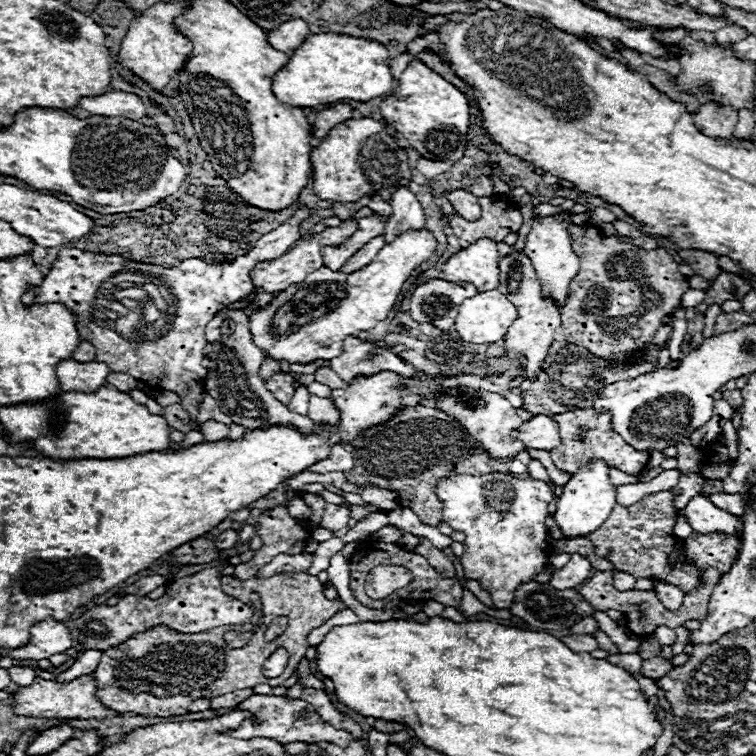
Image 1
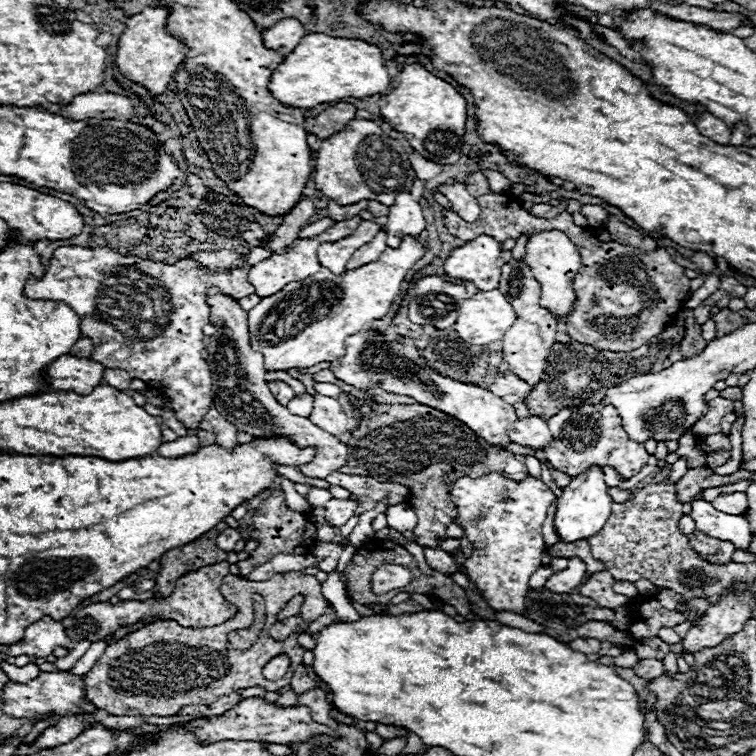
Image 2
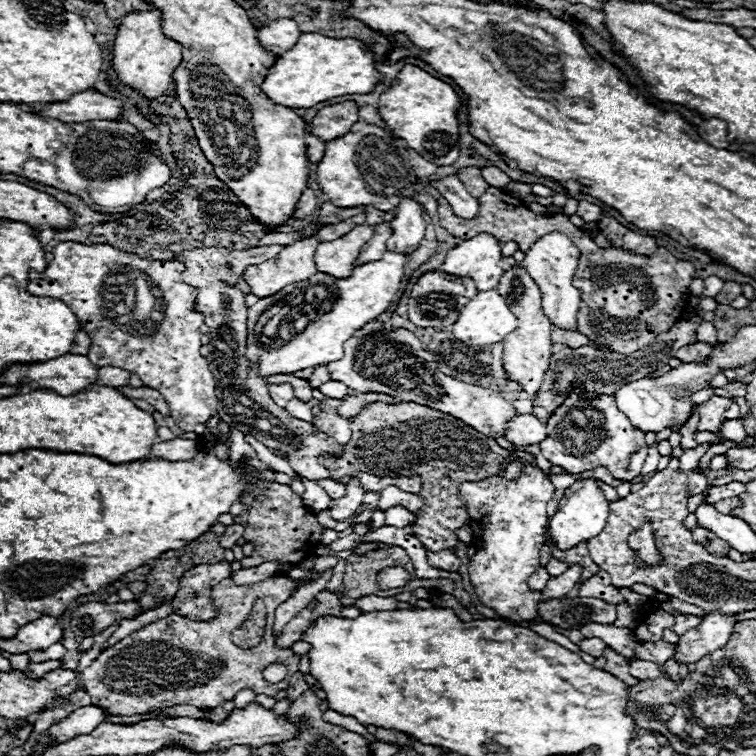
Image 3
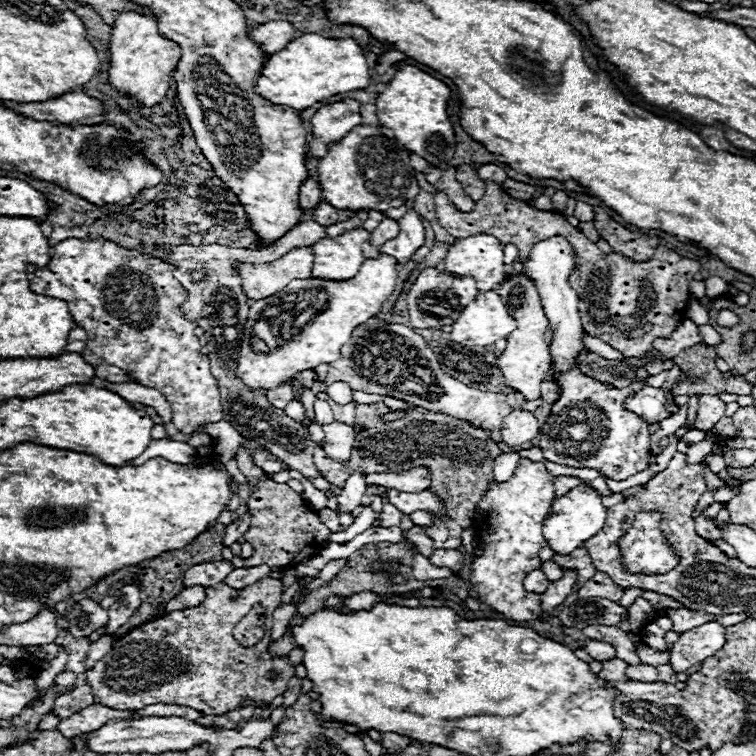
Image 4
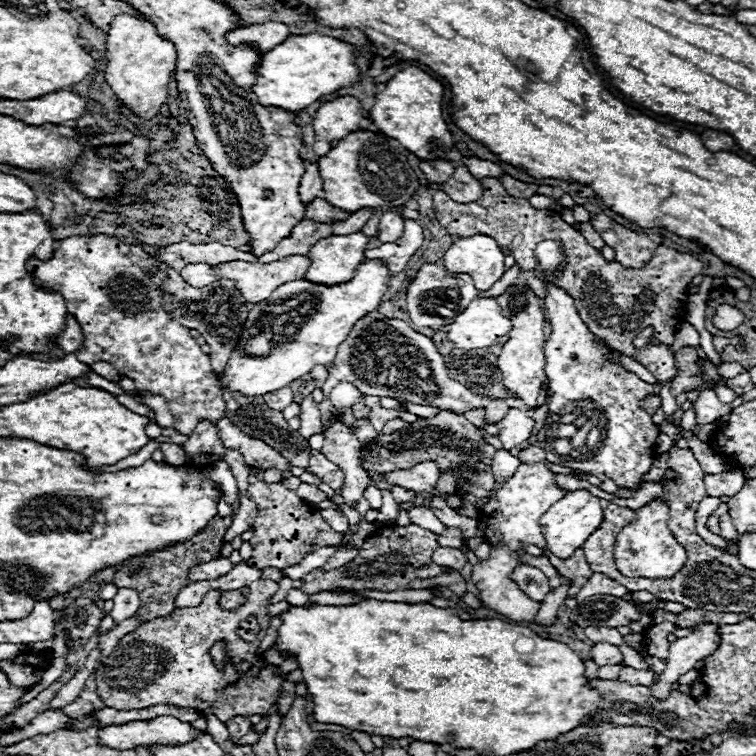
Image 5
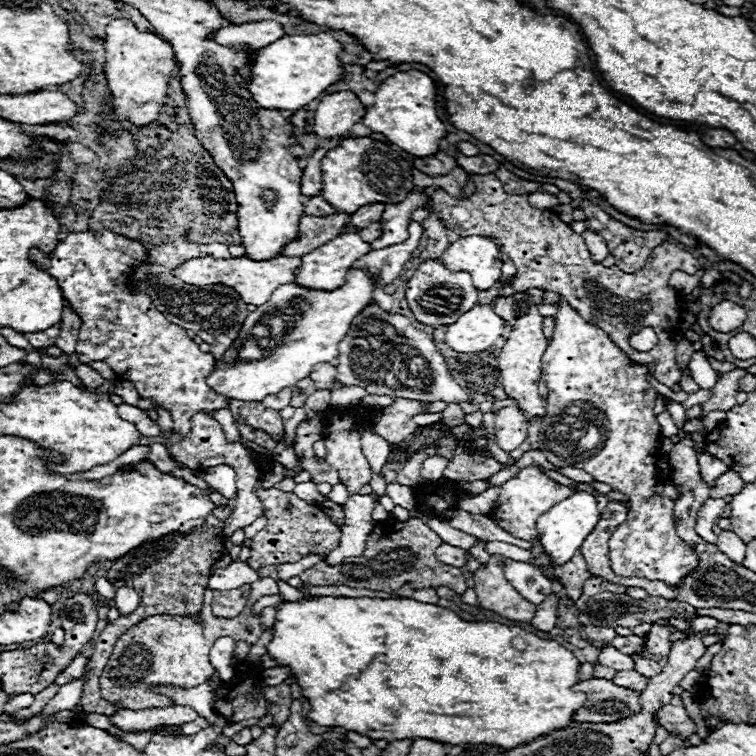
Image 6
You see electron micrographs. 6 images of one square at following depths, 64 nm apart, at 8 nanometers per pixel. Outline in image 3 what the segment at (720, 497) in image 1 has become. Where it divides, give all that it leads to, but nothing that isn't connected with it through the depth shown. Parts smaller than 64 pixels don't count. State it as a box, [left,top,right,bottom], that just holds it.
[714,496,740,515]

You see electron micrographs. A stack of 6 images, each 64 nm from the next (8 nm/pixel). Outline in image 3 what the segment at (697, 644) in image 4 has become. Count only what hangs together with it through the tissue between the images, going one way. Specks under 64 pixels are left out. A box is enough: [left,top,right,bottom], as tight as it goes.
[674,614,734,664]

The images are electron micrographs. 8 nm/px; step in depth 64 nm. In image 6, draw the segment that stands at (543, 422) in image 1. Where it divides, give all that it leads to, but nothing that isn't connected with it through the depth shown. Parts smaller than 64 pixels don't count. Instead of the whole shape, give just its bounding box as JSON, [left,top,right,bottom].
[494,406,530,452]

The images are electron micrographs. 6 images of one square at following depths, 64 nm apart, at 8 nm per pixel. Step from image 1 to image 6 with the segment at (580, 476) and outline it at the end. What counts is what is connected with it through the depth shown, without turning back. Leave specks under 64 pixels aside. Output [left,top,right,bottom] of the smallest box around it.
[536,492,600,566]

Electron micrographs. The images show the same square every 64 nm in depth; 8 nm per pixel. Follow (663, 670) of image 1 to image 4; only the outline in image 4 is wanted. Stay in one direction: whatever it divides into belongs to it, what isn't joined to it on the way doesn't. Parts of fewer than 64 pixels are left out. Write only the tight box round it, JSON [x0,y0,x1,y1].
[626,664,658,682]

